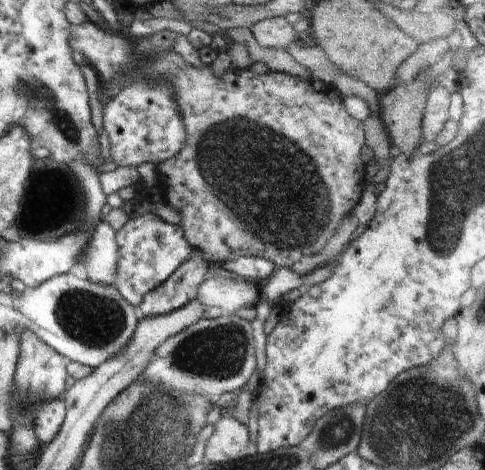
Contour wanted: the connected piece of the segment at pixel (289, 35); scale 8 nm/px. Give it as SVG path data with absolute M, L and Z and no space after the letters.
M270 17L258 21L250 30L257 43L266 48L284 49L300 37L286 17Z

